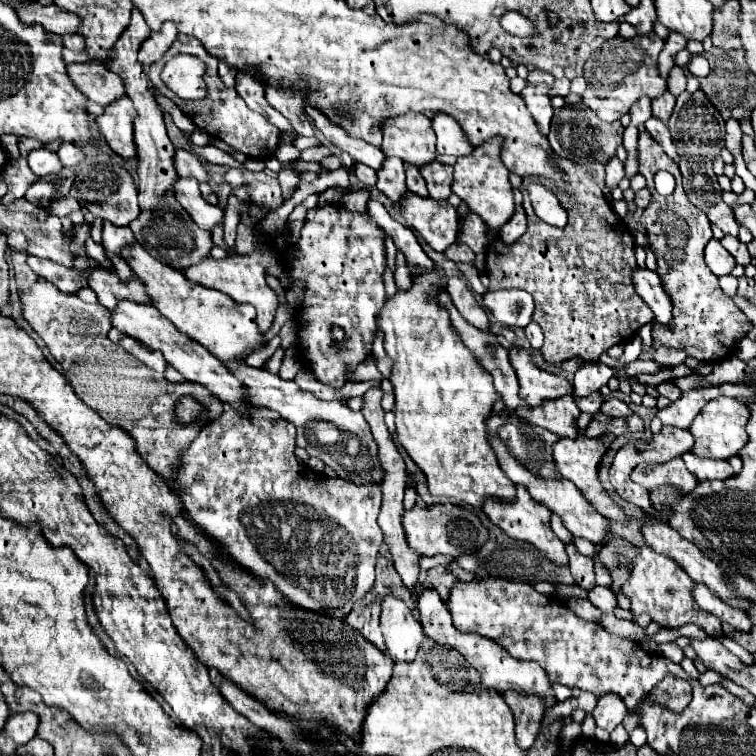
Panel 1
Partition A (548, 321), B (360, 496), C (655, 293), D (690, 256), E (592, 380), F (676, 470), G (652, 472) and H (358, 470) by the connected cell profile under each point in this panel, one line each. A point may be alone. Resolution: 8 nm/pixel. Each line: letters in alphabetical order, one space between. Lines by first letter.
A
B
C
D
E
F G
H

